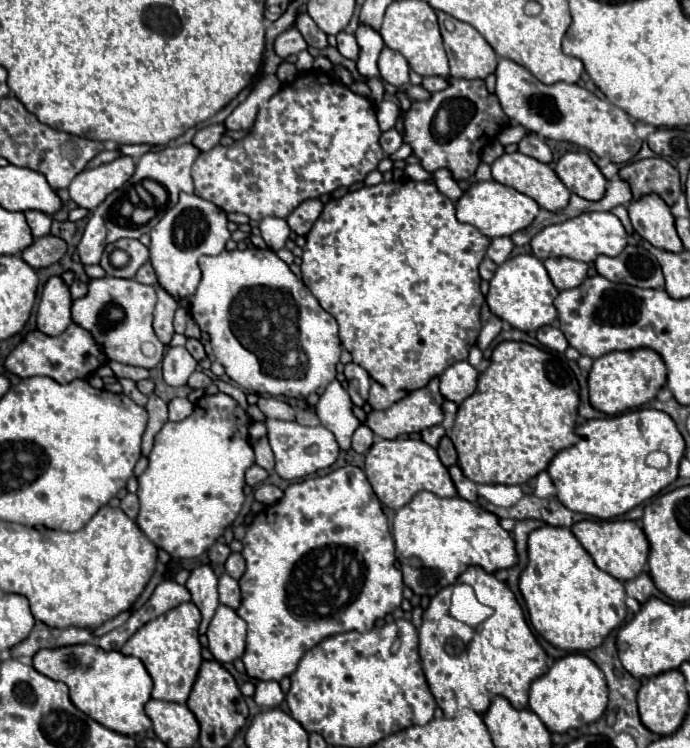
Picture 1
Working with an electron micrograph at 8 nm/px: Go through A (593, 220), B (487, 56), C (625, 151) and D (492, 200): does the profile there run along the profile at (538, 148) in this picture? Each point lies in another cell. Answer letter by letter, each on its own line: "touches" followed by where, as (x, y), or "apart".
A: apart
B: apart
C: touches (538, 135)
D: apart

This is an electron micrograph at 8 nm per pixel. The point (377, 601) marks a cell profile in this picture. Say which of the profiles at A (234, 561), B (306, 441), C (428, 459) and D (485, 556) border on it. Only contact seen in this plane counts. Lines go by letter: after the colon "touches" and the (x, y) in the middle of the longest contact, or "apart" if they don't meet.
A: touches (245, 565)
B: touches (302, 478)
C: touches (372, 488)
D: touches (395, 554)

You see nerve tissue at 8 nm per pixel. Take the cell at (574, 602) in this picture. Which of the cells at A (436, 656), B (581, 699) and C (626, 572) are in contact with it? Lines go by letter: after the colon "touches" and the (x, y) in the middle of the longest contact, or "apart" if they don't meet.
A: touches (532, 628)
B: touches (576, 652)
C: touches (593, 559)

